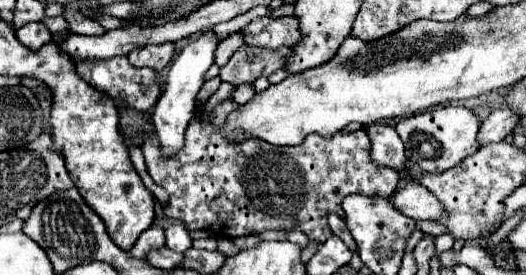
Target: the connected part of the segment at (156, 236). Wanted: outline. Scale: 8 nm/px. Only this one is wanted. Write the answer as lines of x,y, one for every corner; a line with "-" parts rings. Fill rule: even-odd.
149,227
147,231
141,233
141,237
137,239
135,247
131,249
131,255
135,259
145,259
145,255
151,251
151,249
159,249
165,245
165,235
163,235
163,229
161,227

